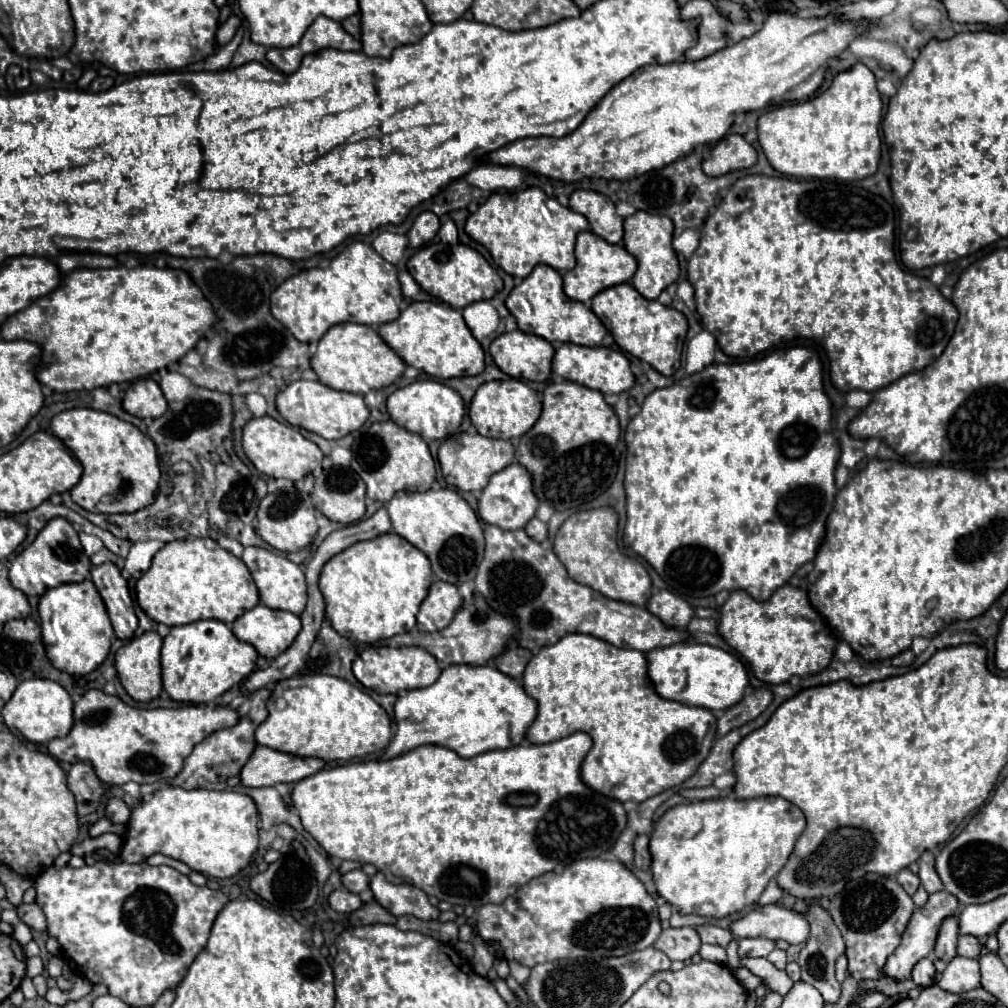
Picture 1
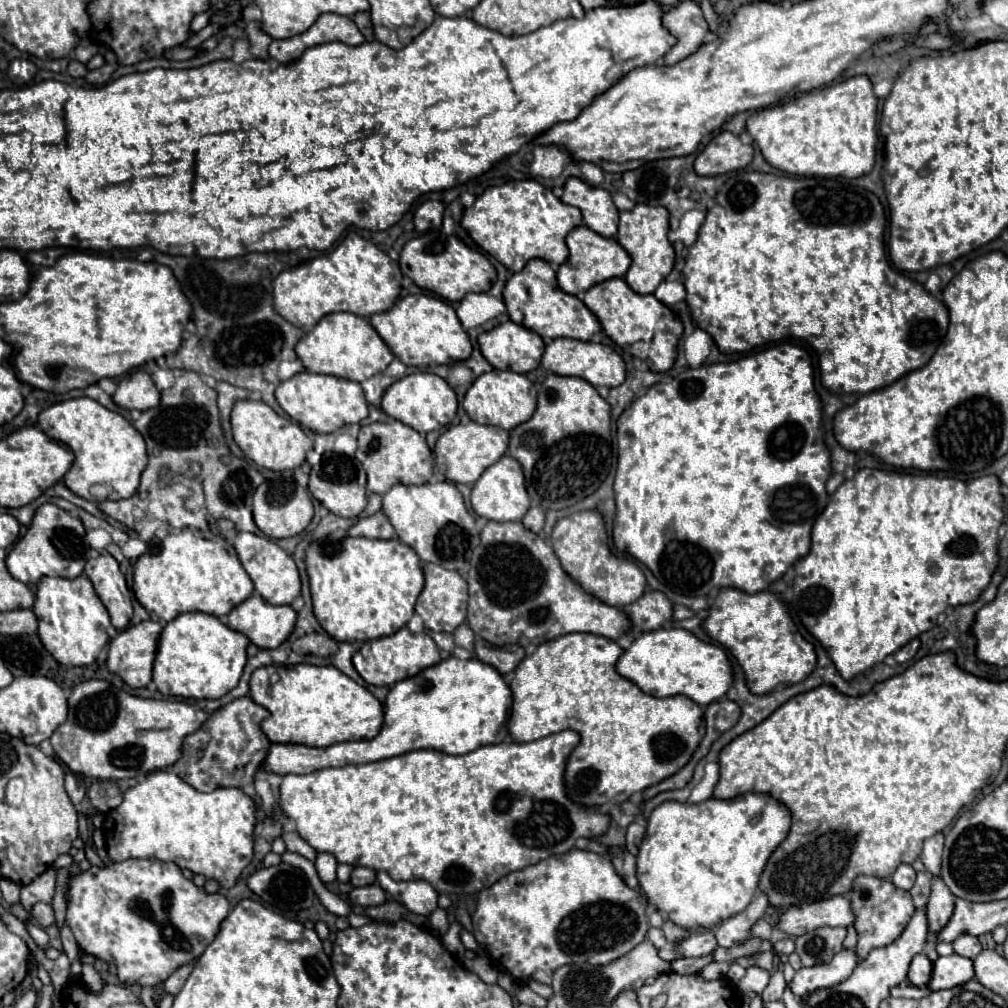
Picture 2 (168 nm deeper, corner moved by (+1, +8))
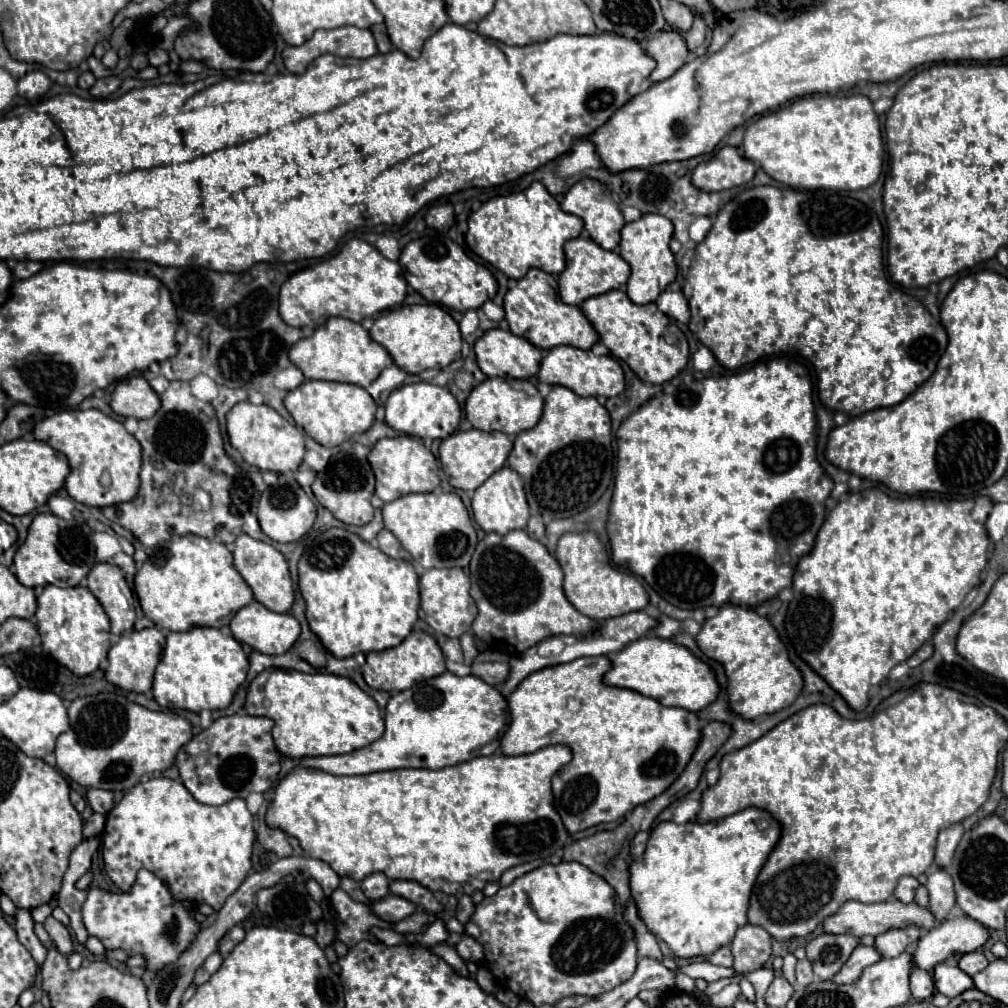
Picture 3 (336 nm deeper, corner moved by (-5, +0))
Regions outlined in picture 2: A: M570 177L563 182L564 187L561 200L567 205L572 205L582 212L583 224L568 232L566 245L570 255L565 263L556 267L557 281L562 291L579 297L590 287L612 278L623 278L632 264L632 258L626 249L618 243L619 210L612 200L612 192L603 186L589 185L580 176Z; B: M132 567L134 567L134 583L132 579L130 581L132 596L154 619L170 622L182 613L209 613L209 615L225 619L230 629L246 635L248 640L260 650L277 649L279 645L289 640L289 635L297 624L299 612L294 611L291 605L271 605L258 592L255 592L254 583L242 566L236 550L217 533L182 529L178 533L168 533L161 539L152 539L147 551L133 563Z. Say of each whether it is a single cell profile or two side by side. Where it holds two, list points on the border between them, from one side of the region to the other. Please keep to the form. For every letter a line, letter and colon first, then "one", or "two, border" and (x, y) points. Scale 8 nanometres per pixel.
A: two, border (583, 224), (603, 236), (616, 238)
B: two, border (254, 592), (240, 602), (225, 619)

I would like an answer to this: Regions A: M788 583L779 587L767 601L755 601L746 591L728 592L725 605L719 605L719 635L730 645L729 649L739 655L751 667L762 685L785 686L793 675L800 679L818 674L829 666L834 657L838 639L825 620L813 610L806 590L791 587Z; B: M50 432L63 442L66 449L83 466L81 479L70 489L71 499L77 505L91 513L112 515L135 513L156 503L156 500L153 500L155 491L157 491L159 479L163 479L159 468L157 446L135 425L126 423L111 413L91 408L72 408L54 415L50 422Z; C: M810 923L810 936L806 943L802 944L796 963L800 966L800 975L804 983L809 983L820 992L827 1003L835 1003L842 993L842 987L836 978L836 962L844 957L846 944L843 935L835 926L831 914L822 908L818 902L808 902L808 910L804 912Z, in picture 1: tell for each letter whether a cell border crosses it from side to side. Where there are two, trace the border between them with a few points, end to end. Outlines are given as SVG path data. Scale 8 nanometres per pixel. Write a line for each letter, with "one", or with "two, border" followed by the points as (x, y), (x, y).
A: one
B: one
C: one

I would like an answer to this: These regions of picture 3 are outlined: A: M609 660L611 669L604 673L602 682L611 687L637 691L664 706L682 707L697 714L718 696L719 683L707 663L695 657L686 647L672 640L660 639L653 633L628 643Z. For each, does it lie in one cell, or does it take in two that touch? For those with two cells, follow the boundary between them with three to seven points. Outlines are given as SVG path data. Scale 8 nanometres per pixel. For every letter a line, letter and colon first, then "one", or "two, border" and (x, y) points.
A: one

